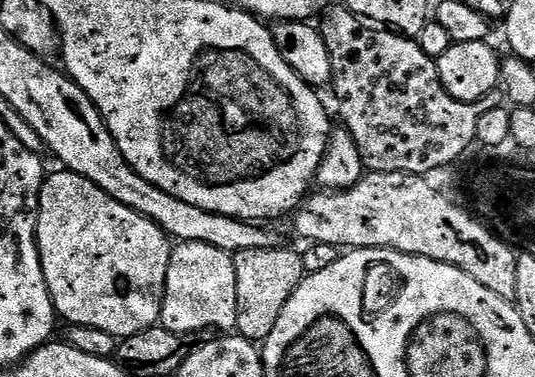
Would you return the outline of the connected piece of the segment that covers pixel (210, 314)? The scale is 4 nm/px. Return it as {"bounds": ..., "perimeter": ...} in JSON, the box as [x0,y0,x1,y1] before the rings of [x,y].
{"bounds":[159,242,238,334],"perimeter":[[[206,242],[177,243],[166,270],[164,300],[160,304],[159,323],[166,330],[203,334],[207,328],[232,330],[238,310],[238,278],[233,253],[206,246]]]}

